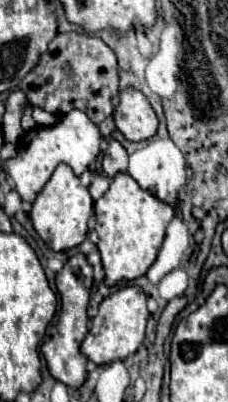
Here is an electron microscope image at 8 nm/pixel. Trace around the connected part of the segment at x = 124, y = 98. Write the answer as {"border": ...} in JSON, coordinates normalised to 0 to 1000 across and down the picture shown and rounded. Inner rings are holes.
{"border":[[[553,221],[518,236],[526,256],[500,276],[500,301],[518,326],[561,351],[640,351],[684,336],[693,296],[649,246],[605,221]]]}

